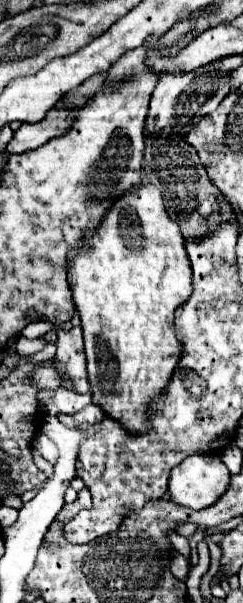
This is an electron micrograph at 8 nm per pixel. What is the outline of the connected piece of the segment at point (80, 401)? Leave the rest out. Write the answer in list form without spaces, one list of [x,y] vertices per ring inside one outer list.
[[[59,387],[59,389],[55,389],[55,393],[53,393],[49,405],[45,407],[45,411],[47,411],[49,415],[59,415],[59,413],[69,413],[69,415],[73,415],[73,413],[81,411],[81,409],[87,407],[87,405],[93,405],[91,393],[85,393],[85,395],[83,395],[83,393],[67,391],[67,389]]]

